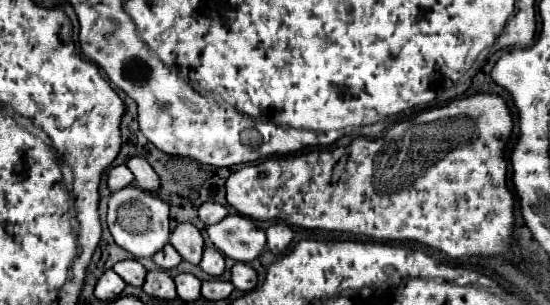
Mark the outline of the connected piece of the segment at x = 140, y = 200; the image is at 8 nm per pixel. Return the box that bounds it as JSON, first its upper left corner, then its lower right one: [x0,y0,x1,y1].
[107,185,171,257]

